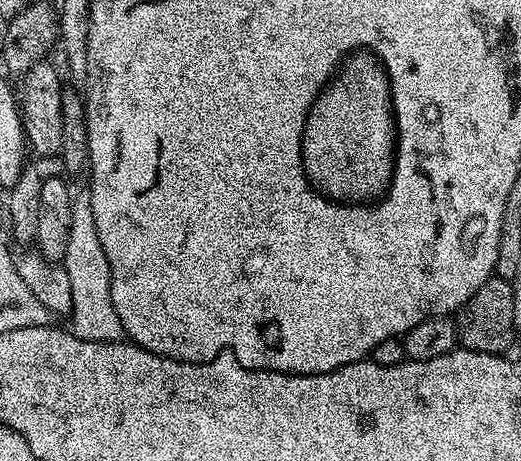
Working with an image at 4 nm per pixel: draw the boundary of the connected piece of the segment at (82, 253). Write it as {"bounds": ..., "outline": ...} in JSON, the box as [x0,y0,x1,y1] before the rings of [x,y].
{"bounds":[62,152,124,343],"outline":[[[82,152],[82,164],[78,164],[78,168],[70,168],[70,164],[62,168],[62,177],[65,182],[65,189],[68,190],[69,206],[72,207],[72,222],[69,223],[68,247],[65,250],[65,258],[62,261],[64,270],[67,272],[68,278],[70,279],[70,290],[72,290],[73,308],[70,315],[70,320],[71,322],[73,321],[74,324],[70,326],[70,330],[74,334],[74,336],[80,338],[82,341],[104,341],[106,343],[117,343],[118,341],[121,341],[123,339],[124,333],[122,331],[122,323],[120,322],[119,315],[116,314],[115,307],[112,306],[110,267],[108,266],[107,255],[104,254],[104,248],[100,245],[100,236],[96,231],[95,218],[93,217],[92,213],[91,176],[92,166],[90,152]]]}

